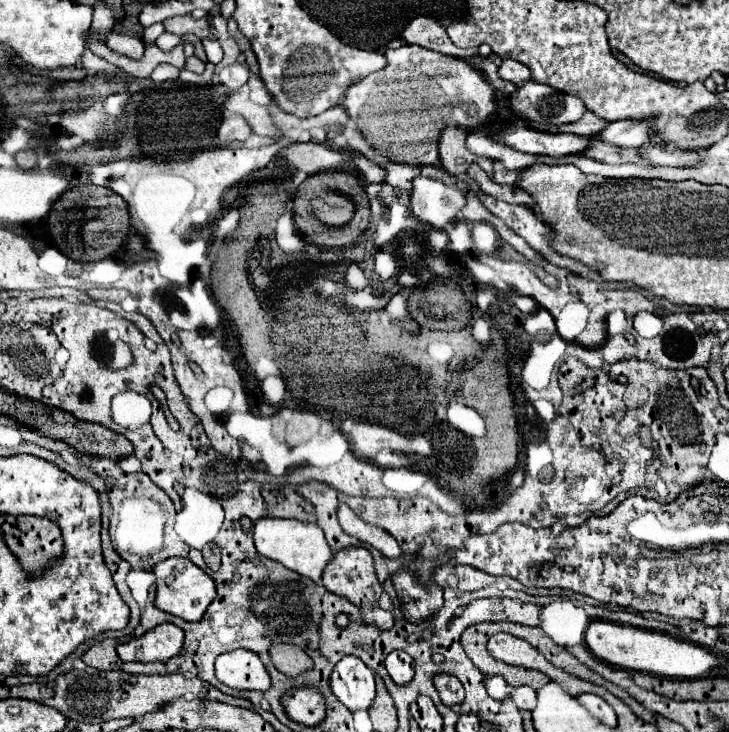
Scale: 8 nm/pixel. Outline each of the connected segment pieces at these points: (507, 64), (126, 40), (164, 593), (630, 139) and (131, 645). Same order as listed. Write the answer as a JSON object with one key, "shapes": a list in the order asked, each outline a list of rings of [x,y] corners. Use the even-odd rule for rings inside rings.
{"shapes":[[[[502,59],[502,65],[500,65],[500,77],[502,79],[508,79],[512,81],[514,85],[520,85],[524,81],[530,81],[530,69],[524,65],[524,63],[518,63],[516,59]]],[[[108,33],[104,37],[104,43],[118,55],[126,55],[130,59],[142,59],[144,55],[144,41],[138,37],[122,35],[122,33]]],[[[186,557],[164,559],[152,571],[156,575],[156,585],[158,585],[156,607],[160,611],[166,611],[170,615],[182,617],[184,621],[198,621],[198,619],[202,619],[202,615],[206,613],[208,605],[214,601],[214,595],[216,595],[216,583],[212,579],[208,579],[208,573],[204,573],[200,567],[196,567]],[[168,577],[174,577],[174,581],[166,583]]],[[[614,121],[608,123],[598,135],[600,141],[618,147],[642,147],[648,145],[648,125],[640,121]]],[[[162,623],[138,639],[116,647],[124,663],[166,663],[176,657],[184,643],[184,631],[172,623]]]]}

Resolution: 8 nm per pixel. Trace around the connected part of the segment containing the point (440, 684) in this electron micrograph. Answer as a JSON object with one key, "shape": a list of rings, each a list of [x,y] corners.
{"shape":[[[436,675],[434,685],[436,685],[436,689],[438,689],[440,699],[442,699],[444,705],[454,707],[454,705],[460,705],[464,701],[464,687],[462,687],[462,683],[456,677]]]}

